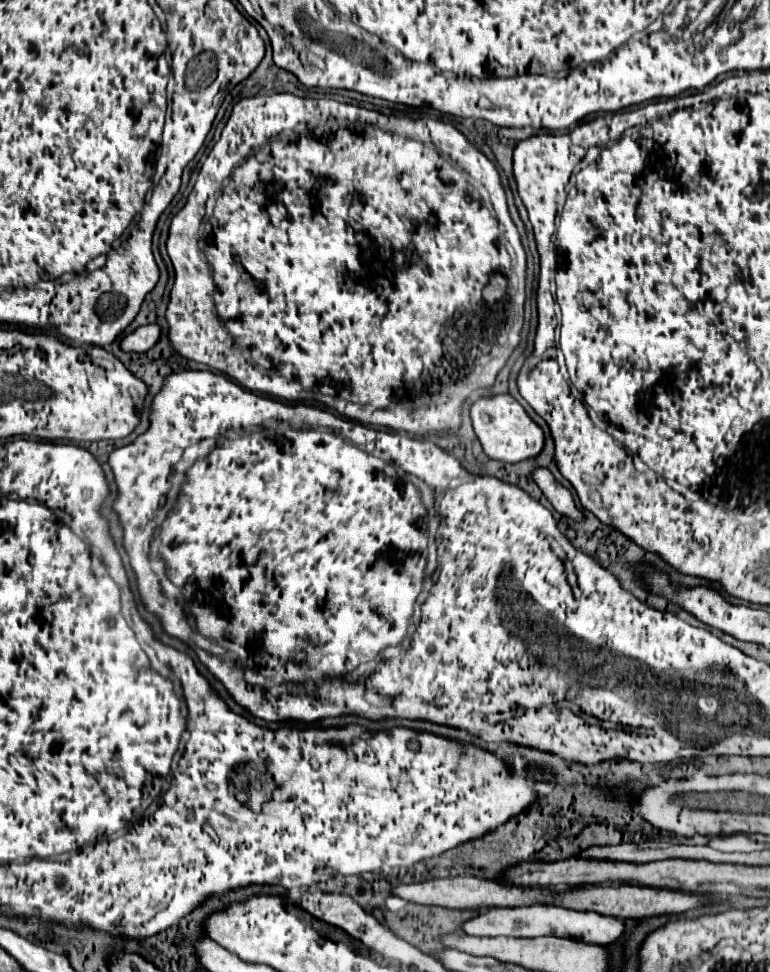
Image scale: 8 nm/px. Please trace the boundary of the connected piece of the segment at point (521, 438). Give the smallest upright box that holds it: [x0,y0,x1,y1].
[470,393,544,463]

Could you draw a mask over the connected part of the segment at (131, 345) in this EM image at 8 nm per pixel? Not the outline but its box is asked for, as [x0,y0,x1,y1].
[120,325,160,353]

